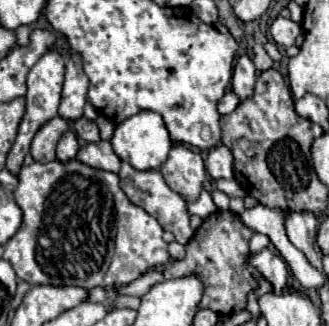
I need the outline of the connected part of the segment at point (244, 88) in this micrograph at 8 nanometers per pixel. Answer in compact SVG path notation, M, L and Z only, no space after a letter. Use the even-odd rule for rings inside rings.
M248 54L240 56L236 66L234 66L234 74L232 74L232 90L240 96L240 100L252 96L252 88L256 84L256 68L254 62Z

